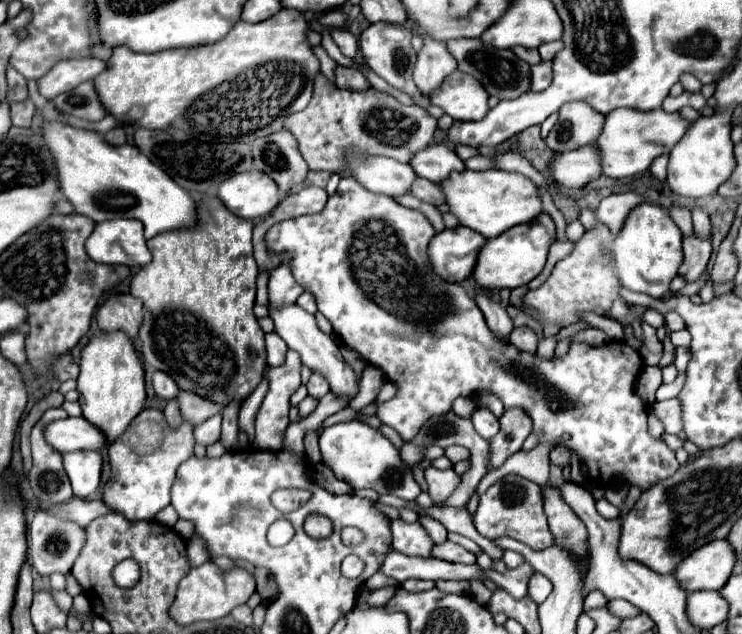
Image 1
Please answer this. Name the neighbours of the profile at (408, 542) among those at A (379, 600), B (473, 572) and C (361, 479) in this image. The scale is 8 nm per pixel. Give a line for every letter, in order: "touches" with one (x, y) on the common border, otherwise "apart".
A: apart
B: touches (409, 555)
C: apart

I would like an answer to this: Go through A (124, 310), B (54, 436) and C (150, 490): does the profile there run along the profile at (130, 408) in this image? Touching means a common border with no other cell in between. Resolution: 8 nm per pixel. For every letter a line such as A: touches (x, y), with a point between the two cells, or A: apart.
A: touches (123, 335)
B: touches (96, 428)
C: touches (128, 427)

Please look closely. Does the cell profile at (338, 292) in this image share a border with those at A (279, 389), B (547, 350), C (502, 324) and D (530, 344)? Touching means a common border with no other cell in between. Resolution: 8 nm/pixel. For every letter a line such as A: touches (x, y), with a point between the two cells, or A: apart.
A: apart
B: touches (543, 356)
C: touches (487, 322)
D: touches (520, 348)

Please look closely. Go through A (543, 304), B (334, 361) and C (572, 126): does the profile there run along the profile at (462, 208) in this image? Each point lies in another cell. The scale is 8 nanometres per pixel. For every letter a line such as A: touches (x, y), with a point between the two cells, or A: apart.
A: apart
B: apart
C: apart

